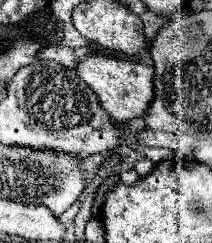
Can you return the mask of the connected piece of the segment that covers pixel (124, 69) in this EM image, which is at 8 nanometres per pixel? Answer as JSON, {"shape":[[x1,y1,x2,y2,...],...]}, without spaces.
{"shape":[[87,53,85,57,81,57,77,65,77,73,97,93,97,97,103,103,103,109,107,109,117,123,129,123,131,119,147,115,147,109,155,95,153,67,141,65,139,61,131,61,131,59,117,59,117,57,103,57,103,55]]}

